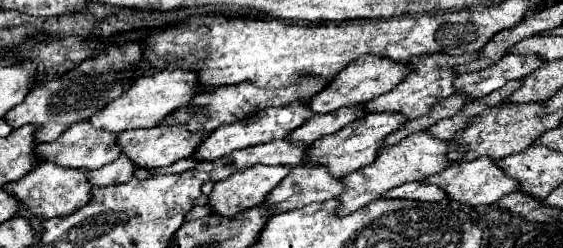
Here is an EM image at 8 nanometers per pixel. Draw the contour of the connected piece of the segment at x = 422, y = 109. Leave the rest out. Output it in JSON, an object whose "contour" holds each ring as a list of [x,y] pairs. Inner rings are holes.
{"contour":[[[471,52],[471,54],[463,54],[463,56],[447,56],[447,54],[433,54],[433,56],[423,56],[415,62],[411,62],[411,66],[415,68],[415,72],[411,72],[399,86],[395,86],[391,92],[371,100],[367,104],[367,112],[403,112],[409,118],[419,118],[429,114],[429,110],[443,98],[453,96],[455,94],[455,66],[461,64],[469,64],[473,60],[479,58],[479,52]]]}

